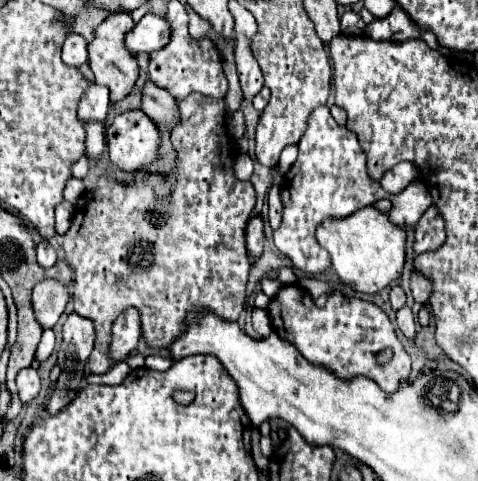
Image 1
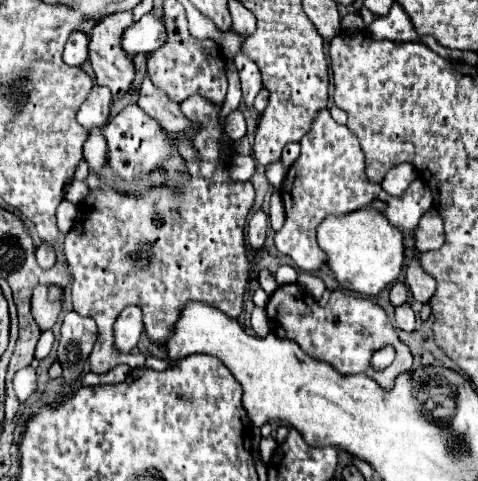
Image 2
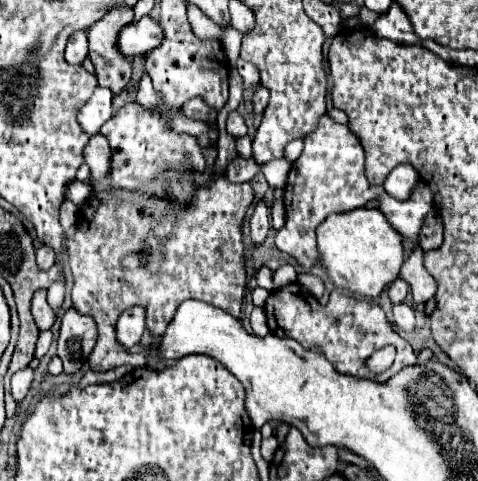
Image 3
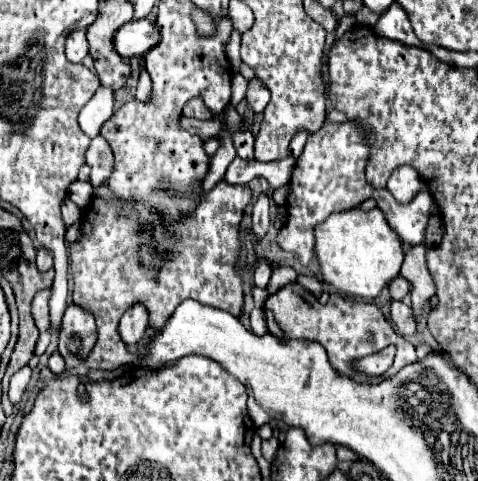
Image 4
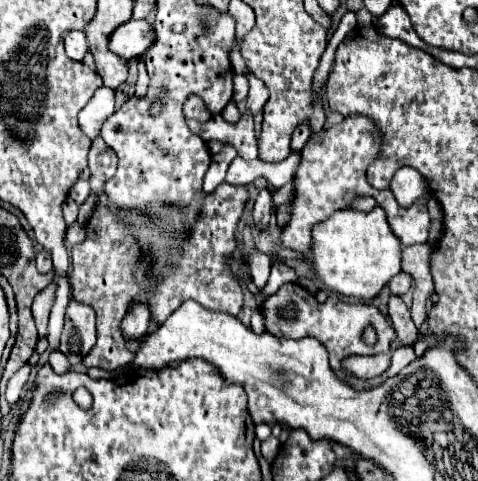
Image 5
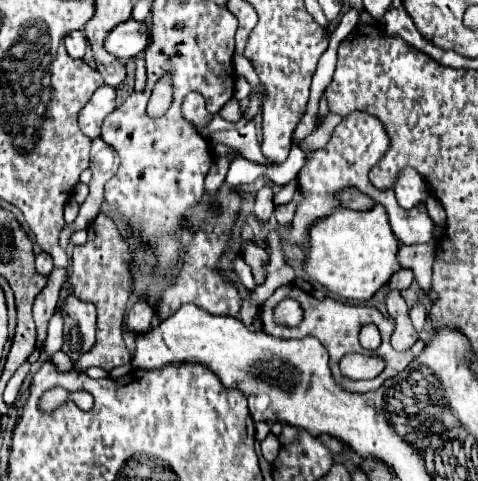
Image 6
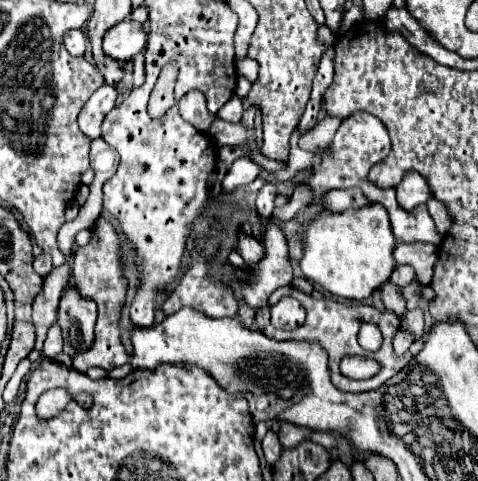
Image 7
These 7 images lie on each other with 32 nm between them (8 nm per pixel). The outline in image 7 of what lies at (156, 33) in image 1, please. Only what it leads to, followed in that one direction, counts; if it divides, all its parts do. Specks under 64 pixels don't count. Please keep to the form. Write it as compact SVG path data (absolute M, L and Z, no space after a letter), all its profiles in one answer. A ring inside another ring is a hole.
M124 20L110 28L104 36L104 52L120 62L132 60L146 46L146 30L142 24Z

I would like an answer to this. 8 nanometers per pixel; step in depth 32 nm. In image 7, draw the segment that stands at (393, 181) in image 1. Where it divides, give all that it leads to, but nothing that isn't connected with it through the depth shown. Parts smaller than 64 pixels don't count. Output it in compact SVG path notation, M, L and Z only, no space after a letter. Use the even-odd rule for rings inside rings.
M406 172L402 182L394 190L396 190L398 204L402 208L414 208L420 202L426 202L430 198L430 188L426 180L416 172Z

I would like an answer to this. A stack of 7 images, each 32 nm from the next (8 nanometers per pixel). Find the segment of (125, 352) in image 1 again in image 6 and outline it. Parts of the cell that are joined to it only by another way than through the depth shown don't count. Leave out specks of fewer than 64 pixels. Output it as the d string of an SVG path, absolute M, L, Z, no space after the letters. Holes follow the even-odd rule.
M138 300L132 310L128 312L128 320L126 320L126 330L132 334L144 334L150 328L150 320L154 316L154 308L150 302L146 300Z

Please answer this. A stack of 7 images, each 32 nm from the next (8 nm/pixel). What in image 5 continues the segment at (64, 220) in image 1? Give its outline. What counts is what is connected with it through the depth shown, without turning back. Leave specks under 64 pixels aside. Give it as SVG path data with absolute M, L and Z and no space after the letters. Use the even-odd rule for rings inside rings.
M66 200L64 202L64 208L62 208L62 212L64 212L64 220L66 220L66 224L70 226L70 224L74 224L76 222L76 218L78 218L78 204L74 202L74 200Z

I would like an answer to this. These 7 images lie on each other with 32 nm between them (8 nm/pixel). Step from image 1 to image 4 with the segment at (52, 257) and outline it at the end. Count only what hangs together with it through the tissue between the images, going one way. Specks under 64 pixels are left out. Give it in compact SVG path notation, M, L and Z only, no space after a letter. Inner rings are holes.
M40 248L40 250L38 250L36 264L38 264L38 268L40 268L42 272L50 270L50 268L52 268L52 252L50 252L50 250L46 250L46 248Z

